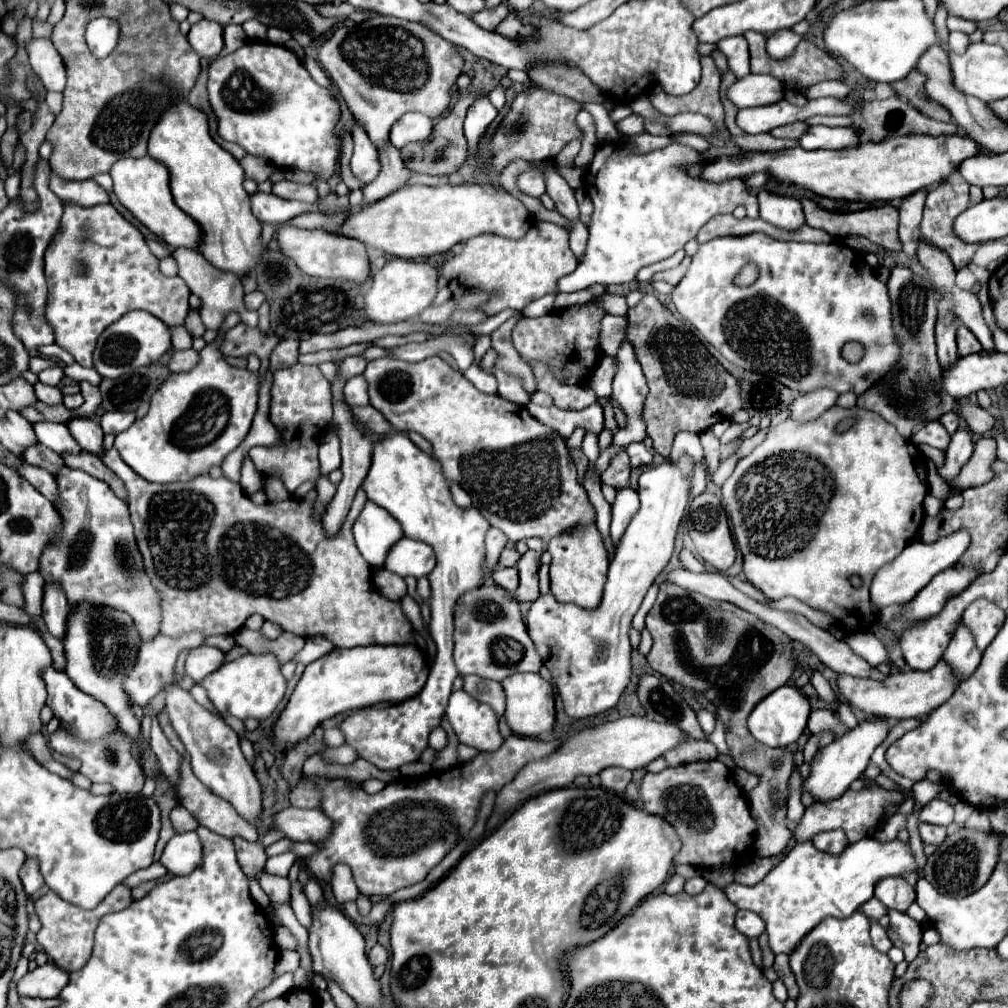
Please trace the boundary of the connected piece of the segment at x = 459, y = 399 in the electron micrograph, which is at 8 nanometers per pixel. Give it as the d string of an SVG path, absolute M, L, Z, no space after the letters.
M391 357L369 361L365 373L369 383L371 405L383 413L383 417L397 431L417 431L431 447L433 457L441 463L441 473L449 483L459 483L473 499L473 507L491 523L501 529L509 541L517 543L529 537L551 539L575 525L593 523L595 509L589 503L587 491L577 481L575 465L571 461L565 439L557 431L539 423L525 405L511 403L501 395L481 393L469 383L463 373L453 369L441 357L429 357L421 363L407 363Z

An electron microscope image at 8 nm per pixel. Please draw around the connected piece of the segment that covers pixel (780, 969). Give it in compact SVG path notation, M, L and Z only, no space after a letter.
M775 955L775 965L773 965L773 967L775 967L779 979L785 983L785 987L787 987L787 991L789 991L789 997L791 997L791 999L797 999L799 987L797 987L797 983L795 983L795 975L793 975L793 971L791 971L791 967L789 967L789 955Z

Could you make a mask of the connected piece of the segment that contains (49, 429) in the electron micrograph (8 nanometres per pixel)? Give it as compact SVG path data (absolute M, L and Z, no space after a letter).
M33 423L35 437L41 445L61 453L79 453L81 447L73 441L67 425L63 423Z

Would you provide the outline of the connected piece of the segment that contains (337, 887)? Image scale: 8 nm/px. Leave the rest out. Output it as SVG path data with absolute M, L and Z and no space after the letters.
M339 863L333 867L333 895L339 905L343 905L345 901L355 901L359 895L359 889L347 865Z

